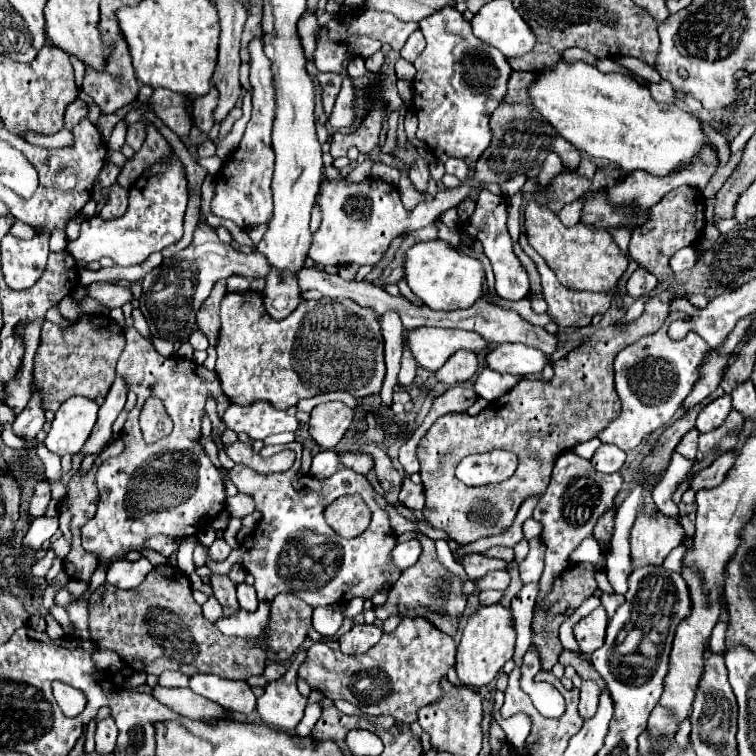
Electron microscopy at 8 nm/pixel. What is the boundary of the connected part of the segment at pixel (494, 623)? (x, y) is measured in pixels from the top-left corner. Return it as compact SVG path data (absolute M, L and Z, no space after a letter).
M501 604L479 606L469 616L467 626L463 628L461 642L457 646L455 670L459 680L467 686L477 686L477 688L489 684L491 680L497 678L505 662L513 658L513 648L515 648L515 626L513 626L511 610Z

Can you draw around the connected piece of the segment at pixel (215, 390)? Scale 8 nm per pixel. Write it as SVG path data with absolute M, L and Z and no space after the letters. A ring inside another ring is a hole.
M135 328L125 332L127 346L117 362L117 374L125 376L129 390L137 394L137 404L129 412L127 422L121 430L121 440L125 442L125 450L115 456L105 460L97 474L95 482L99 488L99 506L97 514L81 528L81 542L87 552L99 554L99 562L107 560L121 560L131 548L143 550L143 542L153 536L153 534L167 534L173 538L185 538L197 534L203 526L209 526L225 508L225 490L223 482L219 478L217 468L205 454L205 448L199 444L201 438L201 414L203 414L203 404L206 404L207 398L212 397L217 402L218 414L223 415L227 408L232 404L227 398L222 388L219 388L219 378L215 372L207 370L205 366L199 366L191 360L179 358L179 356L161 356L149 340L145 340ZM147 396L157 396L163 400L167 414L171 414L173 420L173 432L157 440L155 444L147 444L141 436L139 430L139 410Z

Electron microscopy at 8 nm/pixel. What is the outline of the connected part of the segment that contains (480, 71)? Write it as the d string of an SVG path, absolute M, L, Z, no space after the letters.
M443 8L437 14L431 14L419 22L421 32L425 36L425 50L421 56L415 60L417 74L413 78L413 108L419 118L419 128L417 128L417 138L423 140L437 159L445 163L449 158L461 158L465 160L467 166L475 166L483 150L491 144L491 128L489 128L489 118L491 112L503 102L507 94L507 78L511 76L511 66L505 54L495 50L493 46L487 46L485 42L479 42L475 38L471 24L455 10L455 8Z

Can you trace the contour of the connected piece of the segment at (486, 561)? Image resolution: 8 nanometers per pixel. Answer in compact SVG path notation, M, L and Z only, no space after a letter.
M469 554L461 560L461 566L465 568L467 572L467 578L471 582L483 578L485 572L489 570L501 570L501 568L507 568L507 564L503 560L493 560L493 558L487 558L483 554Z

